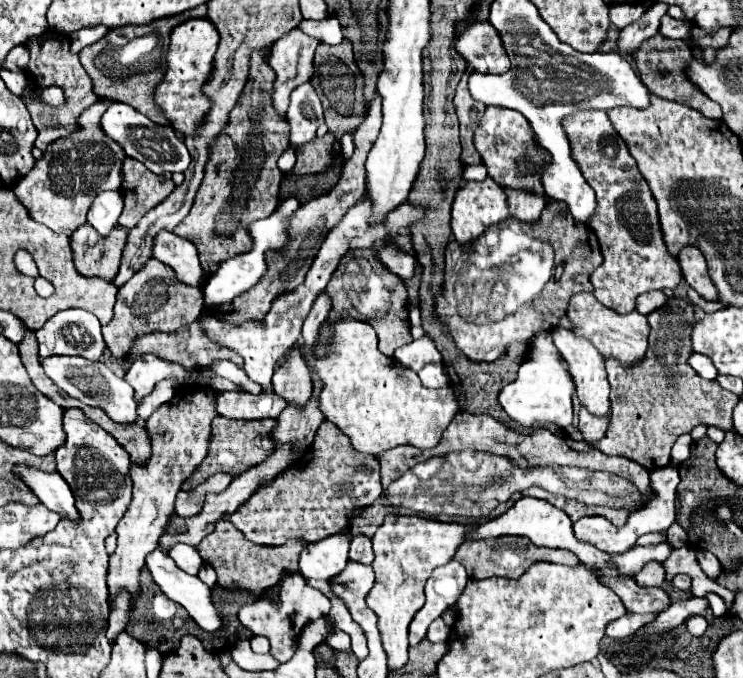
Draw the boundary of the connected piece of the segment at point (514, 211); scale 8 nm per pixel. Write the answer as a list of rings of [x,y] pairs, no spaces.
[[[505,187],[507,193],[507,201],[509,201],[509,211],[513,217],[525,221],[525,223],[533,223],[535,219],[539,219],[543,207],[545,207],[545,197],[531,193],[531,191],[519,191],[519,189],[509,189]]]

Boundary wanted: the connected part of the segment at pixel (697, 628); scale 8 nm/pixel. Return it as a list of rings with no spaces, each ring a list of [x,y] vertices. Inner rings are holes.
[[[691,617],[689,621],[687,621],[687,629],[689,629],[689,633],[691,635],[703,635],[705,633],[705,629],[707,629],[707,621],[705,621],[705,617]]]

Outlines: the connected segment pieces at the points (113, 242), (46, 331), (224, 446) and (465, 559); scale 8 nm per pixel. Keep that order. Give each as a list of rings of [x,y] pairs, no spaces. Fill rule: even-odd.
[[[85,223],[83,227],[79,227],[79,231],[75,231],[75,235],[71,235],[75,269],[83,277],[101,277],[113,281],[119,271],[119,259],[125,241],[125,229],[115,229],[111,233],[111,239],[99,239],[95,229],[89,223]],[[91,241],[95,241],[93,247]]]
[[[65,309],[53,315],[39,331],[35,331],[37,343],[39,343],[39,357],[49,357],[49,355],[77,355],[85,359],[99,359],[105,351],[103,335],[101,335],[101,323],[91,315],[89,311],[83,309]]]
[[[215,417],[211,421],[211,441],[209,441],[209,453],[203,459],[203,463],[195,469],[195,473],[183,481],[181,489],[189,491],[195,489],[199,483],[203,483],[213,473],[227,471],[230,475],[237,476],[255,465],[259,465],[271,451],[275,451],[275,443],[269,439],[269,431],[275,427],[275,419],[261,419],[261,421],[235,421],[235,419],[223,419]]]
[[[499,537],[499,539],[463,543],[457,549],[455,557],[467,567],[467,573],[469,573],[471,579],[487,579],[487,577],[495,577],[495,575],[517,579],[537,561],[549,561],[549,563],[559,563],[559,565],[569,565],[569,567],[579,565],[579,559],[575,559],[575,555],[571,555],[569,551],[549,549],[549,547],[535,547],[525,537]]]

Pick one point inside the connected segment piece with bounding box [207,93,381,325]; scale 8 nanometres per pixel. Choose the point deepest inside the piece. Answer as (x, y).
(286, 269)

